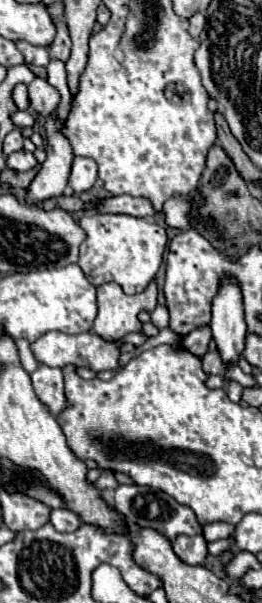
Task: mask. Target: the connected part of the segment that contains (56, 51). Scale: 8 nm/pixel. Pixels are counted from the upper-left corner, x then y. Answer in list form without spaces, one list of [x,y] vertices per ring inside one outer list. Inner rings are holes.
[[[59,19],[57,23],[57,35],[55,41],[49,47],[49,57],[51,59],[59,59],[59,61],[67,61],[67,57],[71,55],[71,39],[69,39],[69,31],[63,19]]]

